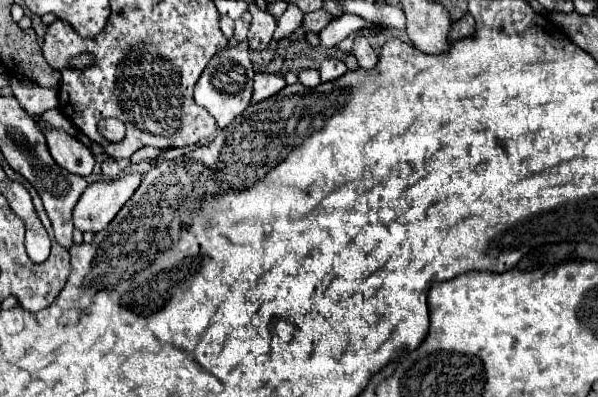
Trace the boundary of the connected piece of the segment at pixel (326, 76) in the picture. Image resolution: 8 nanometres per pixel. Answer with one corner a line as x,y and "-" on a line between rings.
324,59
320,63
320,77
322,81
330,81
330,79
336,79
336,77
342,77
346,73
346,65
342,59

